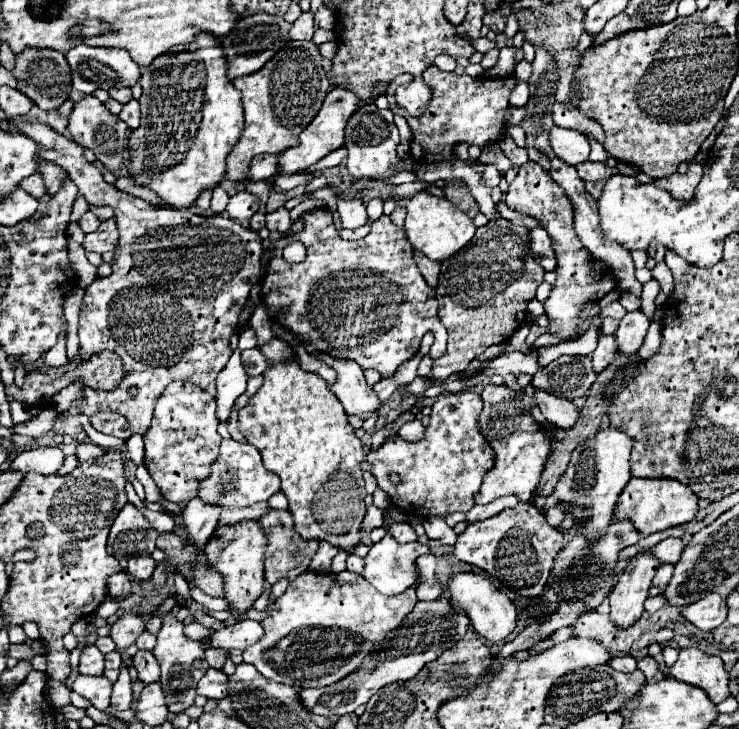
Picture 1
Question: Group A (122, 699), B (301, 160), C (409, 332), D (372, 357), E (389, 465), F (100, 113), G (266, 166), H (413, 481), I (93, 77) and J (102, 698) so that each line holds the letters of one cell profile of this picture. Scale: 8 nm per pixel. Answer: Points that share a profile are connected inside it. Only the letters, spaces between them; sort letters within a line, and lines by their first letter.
A
B
C D
E H
F
G
I
J

